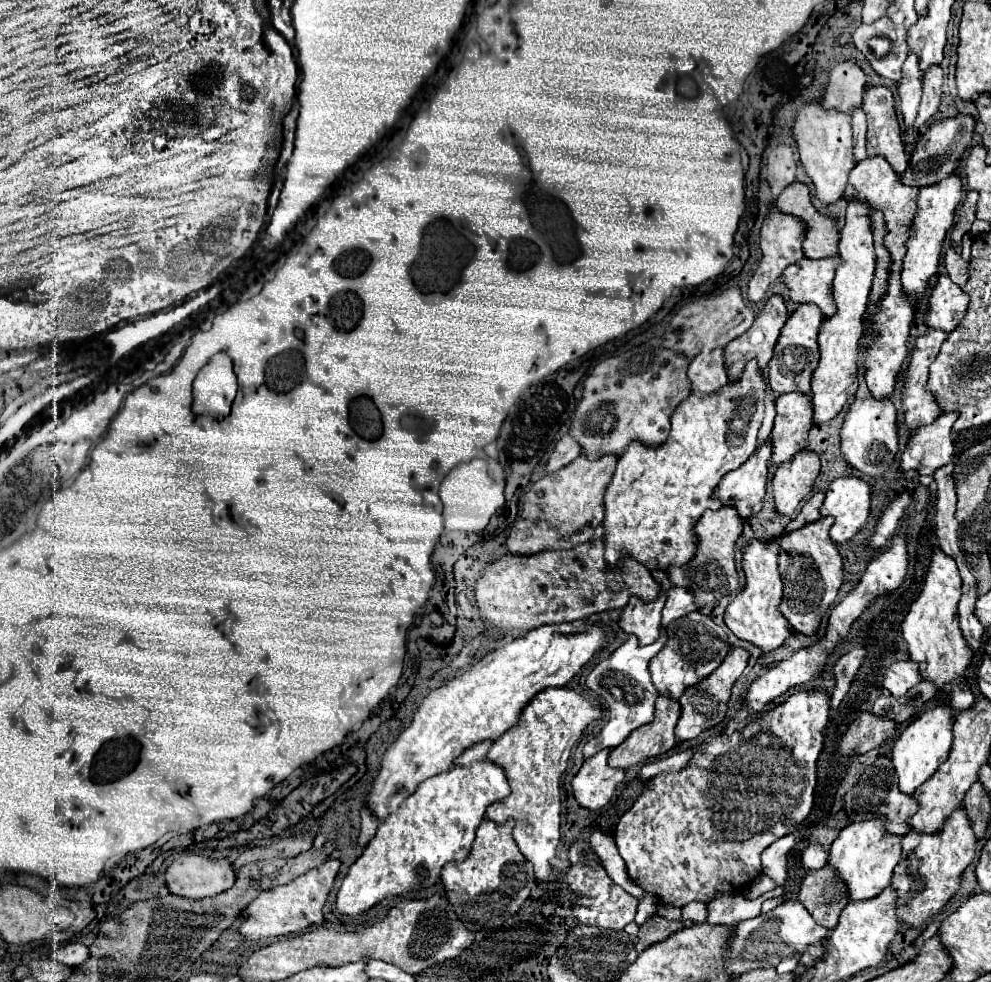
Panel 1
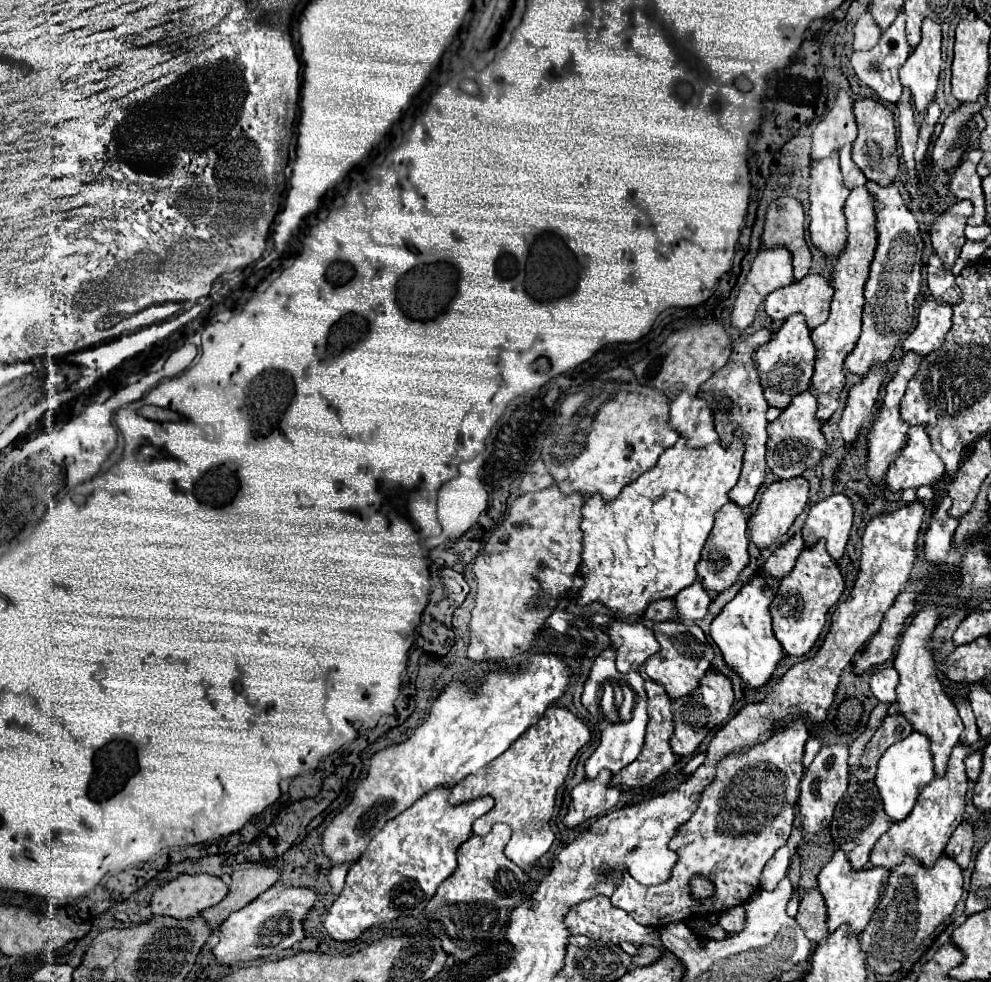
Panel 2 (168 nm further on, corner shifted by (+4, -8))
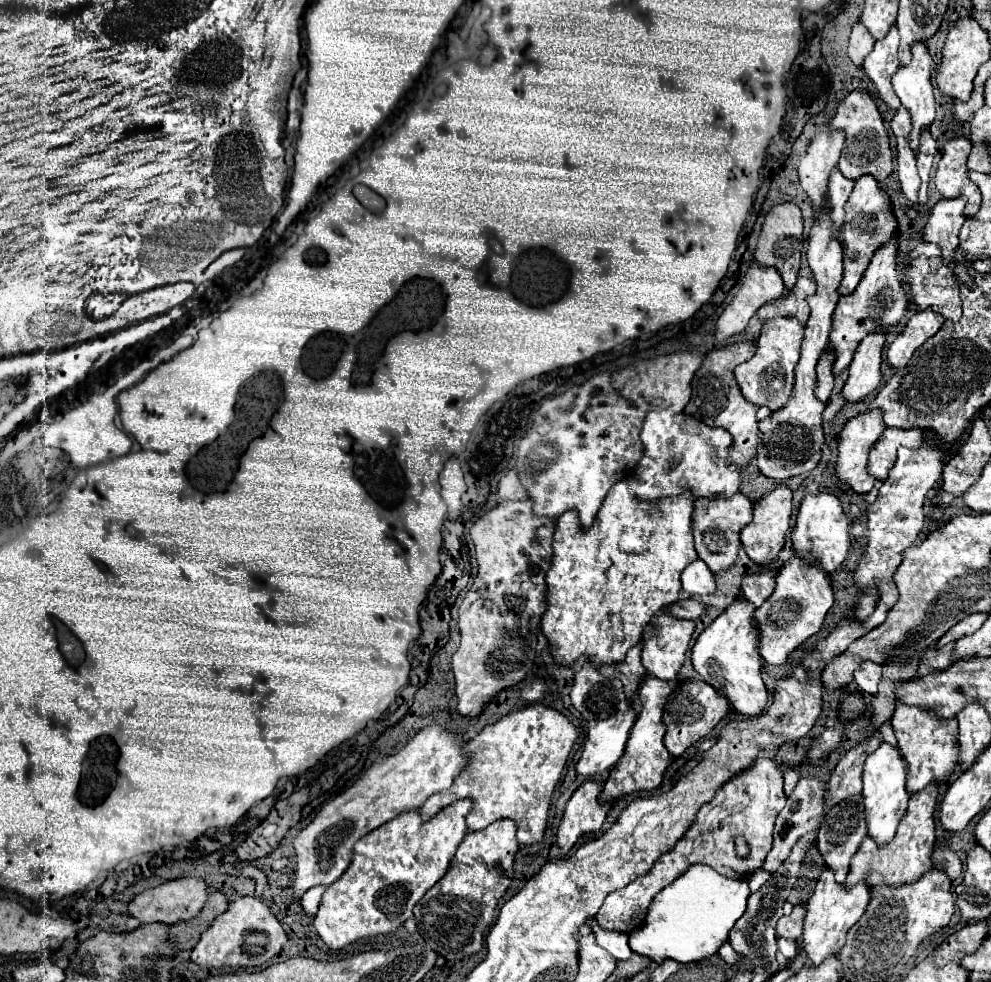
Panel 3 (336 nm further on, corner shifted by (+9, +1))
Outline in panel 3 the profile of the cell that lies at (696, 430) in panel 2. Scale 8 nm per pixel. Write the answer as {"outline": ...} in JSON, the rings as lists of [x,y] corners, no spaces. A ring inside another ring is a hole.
{"outline":[[[666,410],[648,412],[642,428],[644,458],[634,468],[634,492],[642,500],[654,500],[658,496],[674,494],[682,488],[690,488],[696,498],[702,496],[734,496],[742,482],[740,468],[726,460],[730,434],[724,428],[710,428],[698,418],[680,412],[670,414]]]}

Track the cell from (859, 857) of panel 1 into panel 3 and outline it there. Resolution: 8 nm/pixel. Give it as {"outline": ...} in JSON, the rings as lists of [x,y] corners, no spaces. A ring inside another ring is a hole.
{"outline":[[[828,866],[822,868],[820,880],[816,882],[816,890],[806,904],[808,914],[804,918],[804,934],[802,934],[802,948],[806,950],[808,958],[814,964],[820,964],[826,956],[838,954],[842,950],[848,930],[860,920],[868,900],[870,900],[870,886],[866,886],[864,882],[858,882],[856,886],[848,888],[846,884],[836,882],[832,868]]]}

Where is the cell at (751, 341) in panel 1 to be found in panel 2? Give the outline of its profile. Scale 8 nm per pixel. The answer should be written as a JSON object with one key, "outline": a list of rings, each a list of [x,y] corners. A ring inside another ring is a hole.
{"outline":[[[761,329],[755,335],[747,337],[745,341],[739,341],[733,345],[731,357],[727,361],[727,365],[723,369],[719,369],[709,381],[705,381],[701,385],[701,391],[697,393],[699,397],[703,397],[713,411],[713,425],[721,437],[721,445],[727,447],[731,445],[731,441],[735,439],[737,431],[747,433],[747,439],[743,443],[745,453],[743,453],[743,469],[739,475],[737,485],[729,491],[729,499],[735,501],[739,507],[747,507],[755,495],[757,489],[761,487],[763,479],[765,479],[765,443],[767,443],[767,419],[765,413],[769,409],[765,397],[763,397],[763,389],[759,385],[759,377],[757,377],[757,369],[751,361],[751,353],[759,347],[765,345],[771,339],[771,331]]]}

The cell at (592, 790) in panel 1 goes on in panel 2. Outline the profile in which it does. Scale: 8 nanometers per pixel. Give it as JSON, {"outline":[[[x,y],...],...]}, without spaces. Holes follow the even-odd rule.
{"outline":[[[601,771],[599,777],[585,779],[573,789],[569,813],[563,819],[563,823],[569,829],[575,829],[589,819],[601,817],[617,805],[621,789],[611,787],[609,781],[611,781],[611,773]]]}

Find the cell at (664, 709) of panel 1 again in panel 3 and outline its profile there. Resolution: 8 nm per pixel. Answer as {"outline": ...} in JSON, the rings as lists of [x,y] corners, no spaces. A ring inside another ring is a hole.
{"outline":[[[644,676],[642,684],[638,688],[638,698],[642,702],[642,710],[638,714],[638,720],[630,732],[626,752],[622,760],[610,770],[610,776],[604,784],[604,796],[602,800],[616,800],[624,794],[634,794],[640,790],[654,790],[660,786],[666,766],[670,764],[670,752],[666,750],[662,738],[666,732],[664,720],[662,720],[662,708],[666,704],[668,694],[672,692],[672,686],[664,680],[658,680],[654,676]]]}

